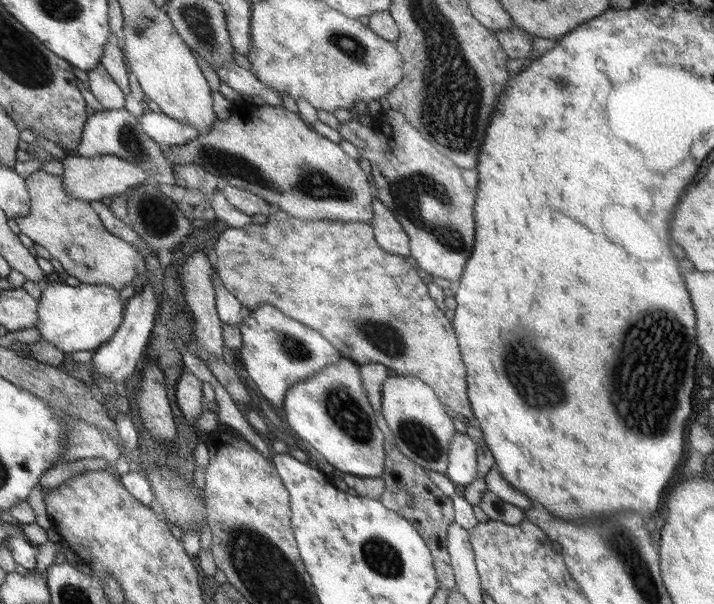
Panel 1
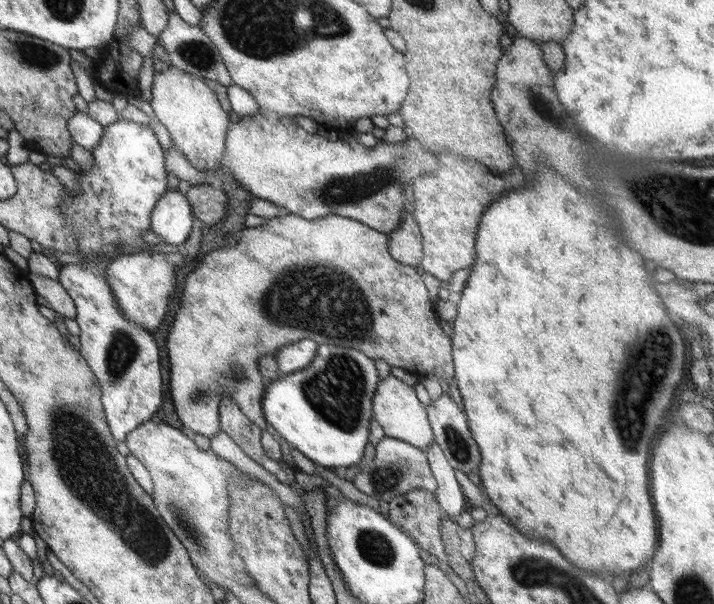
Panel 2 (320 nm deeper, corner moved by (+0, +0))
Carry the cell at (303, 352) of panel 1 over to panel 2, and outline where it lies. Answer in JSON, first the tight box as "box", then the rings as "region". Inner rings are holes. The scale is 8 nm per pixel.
{"box":[273,339,317,374],"region":[[[301,339],[289,342],[279,348],[273,356],[277,364],[277,370],[283,372],[283,374],[295,372],[295,370],[302,371],[309,366],[309,362],[315,357],[317,345],[313,340]]]}

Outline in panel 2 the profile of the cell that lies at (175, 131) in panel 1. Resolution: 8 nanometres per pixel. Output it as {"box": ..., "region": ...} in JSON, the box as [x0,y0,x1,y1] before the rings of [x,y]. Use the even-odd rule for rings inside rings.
{"box":[56,117,167,442],"region":[[[120,117],[113,124],[102,128],[100,141],[95,147],[90,148],[90,152],[93,165],[89,169],[74,172],[76,191],[65,187],[64,197],[58,204],[60,214],[64,216],[64,222],[76,234],[77,258],[83,258],[84,261],[81,264],[65,263],[58,270],[56,281],[74,302],[76,310],[74,320],[80,328],[79,356],[85,360],[85,364],[89,366],[91,374],[97,380],[109,434],[115,442],[119,442],[125,441],[129,432],[142,423],[150,421],[153,414],[161,411],[162,381],[159,349],[153,335],[142,326],[132,323],[122,313],[105,278],[105,269],[115,256],[123,254],[120,246],[124,244],[135,247],[135,250],[145,250],[148,245],[145,235],[150,230],[150,212],[155,208],[158,198],[161,198],[166,191],[167,175],[164,169],[164,151],[157,143],[151,128]]]}

